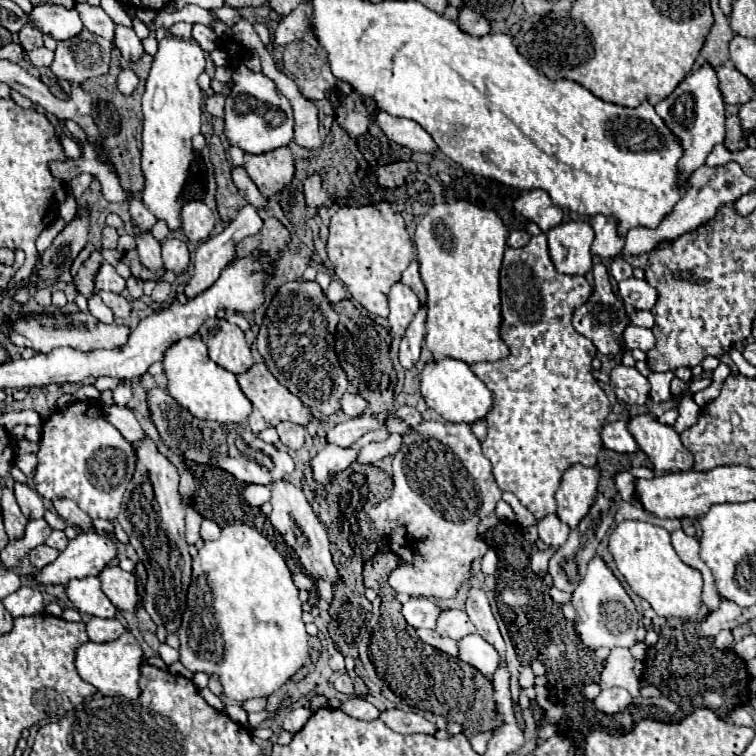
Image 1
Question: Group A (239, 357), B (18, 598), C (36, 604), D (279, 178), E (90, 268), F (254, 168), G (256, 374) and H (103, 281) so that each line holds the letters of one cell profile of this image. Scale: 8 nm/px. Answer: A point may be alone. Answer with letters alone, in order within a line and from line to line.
A
B C
D F
E
G
H

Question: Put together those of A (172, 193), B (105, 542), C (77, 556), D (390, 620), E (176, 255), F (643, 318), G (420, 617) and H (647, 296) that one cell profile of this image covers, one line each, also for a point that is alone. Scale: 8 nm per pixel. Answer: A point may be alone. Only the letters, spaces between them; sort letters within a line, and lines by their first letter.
A
B C
D
E
F
G
H

